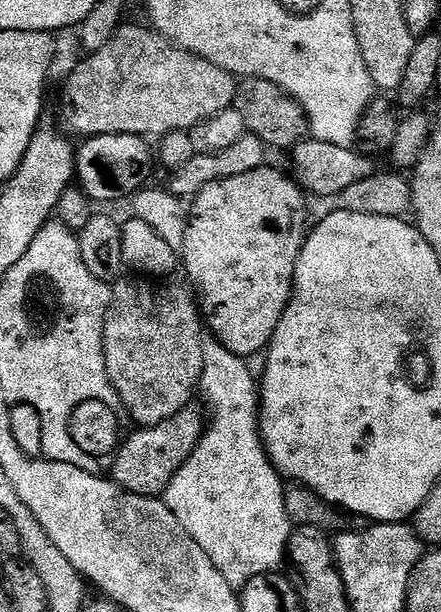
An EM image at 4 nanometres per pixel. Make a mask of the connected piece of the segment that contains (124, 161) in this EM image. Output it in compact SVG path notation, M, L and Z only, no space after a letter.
M108 133L106 136L87 139L85 150L79 151L76 159L78 182L93 203L114 202L130 198L145 187L145 182L154 166L154 152L143 135Z

